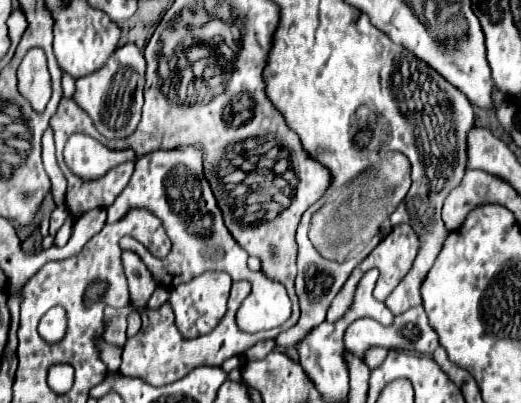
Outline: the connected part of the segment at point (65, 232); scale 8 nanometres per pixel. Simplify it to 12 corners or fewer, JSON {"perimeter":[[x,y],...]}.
{"perimeter":[[67,219],[55,235],[54,246],[62,247],[73,233],[75,219]]}

